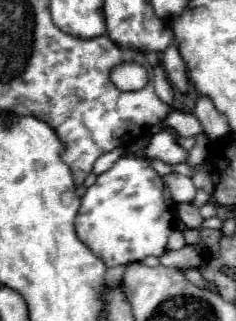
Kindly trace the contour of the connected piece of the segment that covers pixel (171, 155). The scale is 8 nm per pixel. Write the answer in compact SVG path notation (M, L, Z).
M156 131L142 153L148 159L160 159L168 165L186 163L186 159L188 159L188 151L184 151L178 145L178 141L174 139L174 135L168 131Z

